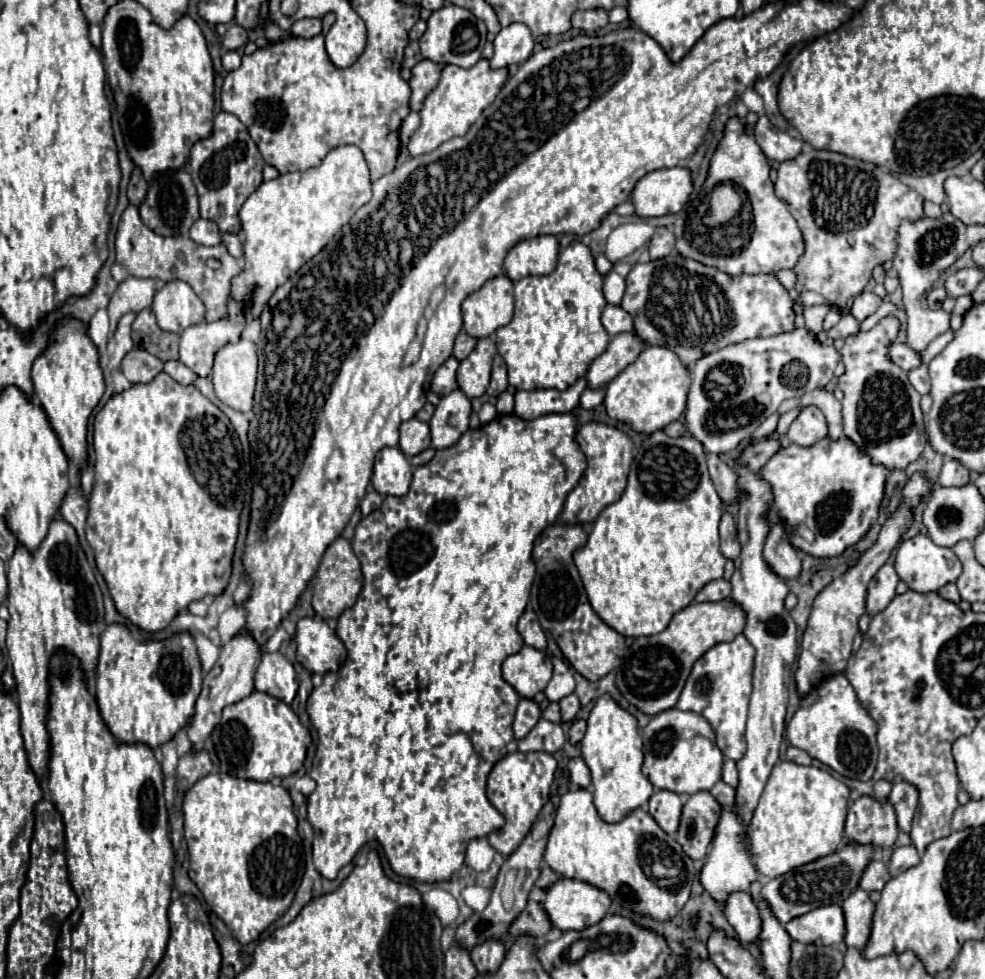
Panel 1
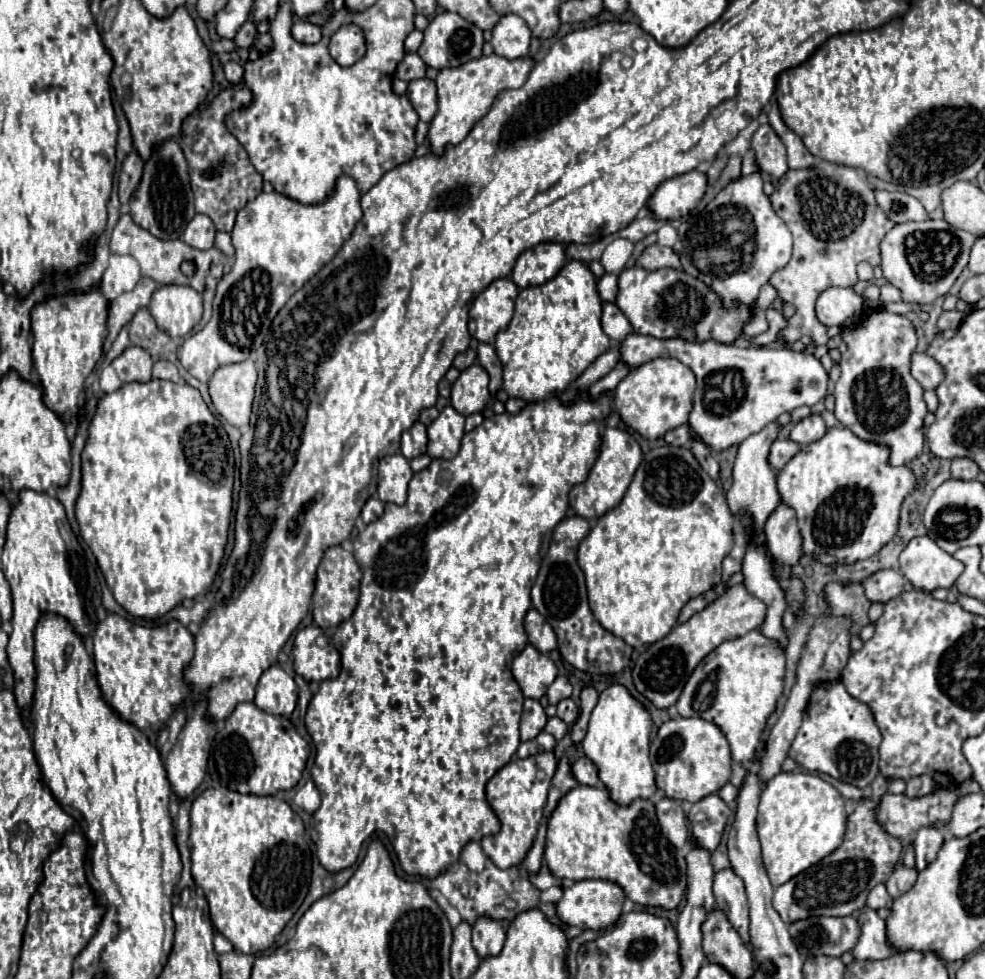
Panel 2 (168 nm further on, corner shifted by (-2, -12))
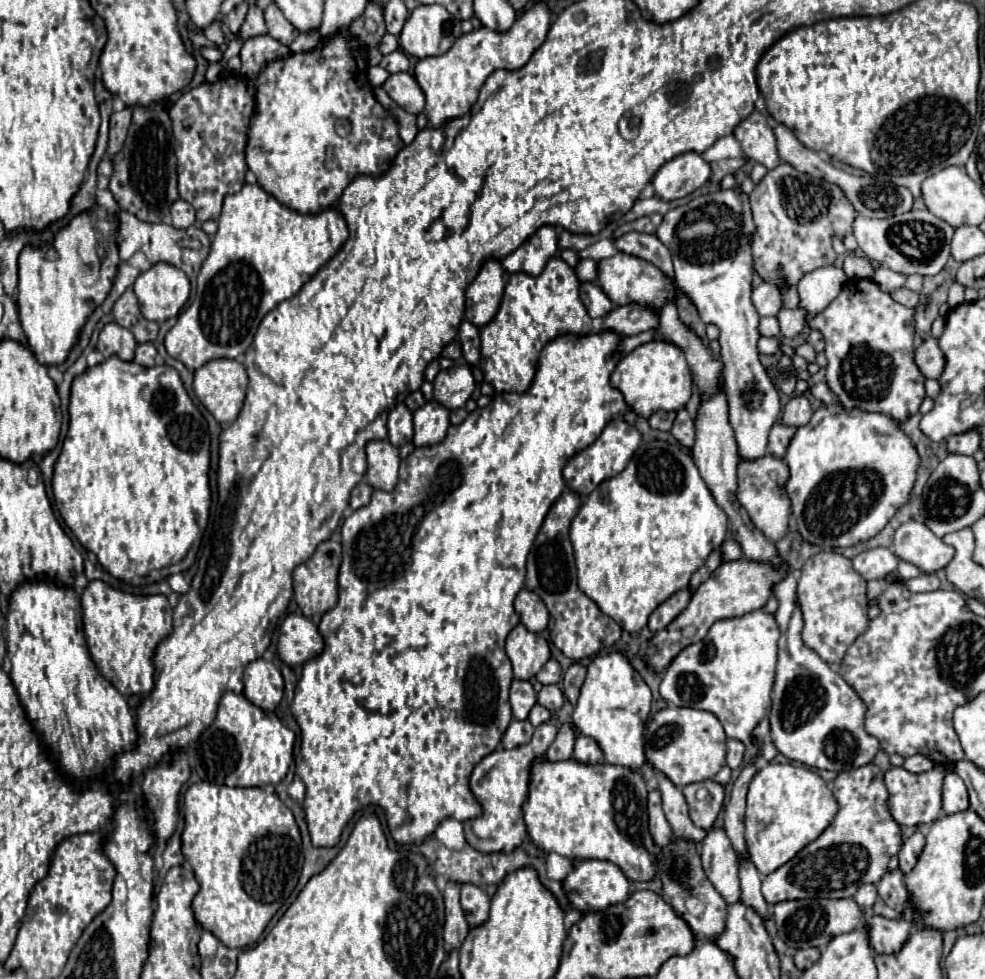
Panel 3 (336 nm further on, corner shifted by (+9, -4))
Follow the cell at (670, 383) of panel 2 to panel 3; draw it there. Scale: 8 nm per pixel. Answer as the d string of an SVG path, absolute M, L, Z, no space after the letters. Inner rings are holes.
M652 340L628 352L618 362L610 382L624 394L628 406L644 418L656 410L680 410L692 396L692 372L686 362L684 350L666 340Z

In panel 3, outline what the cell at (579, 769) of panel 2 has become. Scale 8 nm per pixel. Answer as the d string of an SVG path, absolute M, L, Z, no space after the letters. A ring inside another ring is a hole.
M582 734L576 738L574 758L580 760L580 762L604 762L602 748L596 744L596 740L588 738L588 736L582 736Z

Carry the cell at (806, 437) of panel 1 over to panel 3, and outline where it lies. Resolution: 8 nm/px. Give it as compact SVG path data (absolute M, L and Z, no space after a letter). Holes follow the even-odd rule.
M792 396L784 406L782 420L786 426L804 426L812 418L812 406L806 396Z

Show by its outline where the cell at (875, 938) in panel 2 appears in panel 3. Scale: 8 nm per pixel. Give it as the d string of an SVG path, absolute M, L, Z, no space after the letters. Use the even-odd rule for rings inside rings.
M872 914L866 922L872 926L872 930L870 930L872 948L878 954L886 954L886 956L900 952L900 948L904 946L904 942L908 940L908 936L912 932L912 924L904 922L904 918L888 920L878 914Z

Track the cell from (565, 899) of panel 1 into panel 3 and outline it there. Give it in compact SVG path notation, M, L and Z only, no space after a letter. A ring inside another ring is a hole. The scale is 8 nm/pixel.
M582 860L574 866L574 870L564 878L564 890L572 902L572 906L580 912L596 912L604 910L612 904L620 904L628 900L630 894L630 882L624 876L624 872L608 862L608 860Z

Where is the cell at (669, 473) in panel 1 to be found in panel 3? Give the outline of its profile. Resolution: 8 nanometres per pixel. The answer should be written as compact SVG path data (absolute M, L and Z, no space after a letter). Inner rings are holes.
M656 440L650 446L642 446L628 462L626 470L600 482L574 516L570 524L570 540L576 556L578 588L626 632L640 632L652 610L674 592L686 588L690 576L726 536L728 518L714 502L712 492L692 462L692 456L682 450L678 442Z

